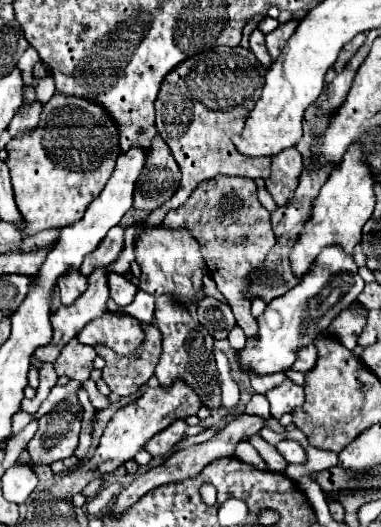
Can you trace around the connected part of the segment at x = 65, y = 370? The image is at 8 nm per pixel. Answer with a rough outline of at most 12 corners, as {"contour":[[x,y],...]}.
{"contour":[[70,340],[54,362],[60,376],[90,378],[96,350]]}

